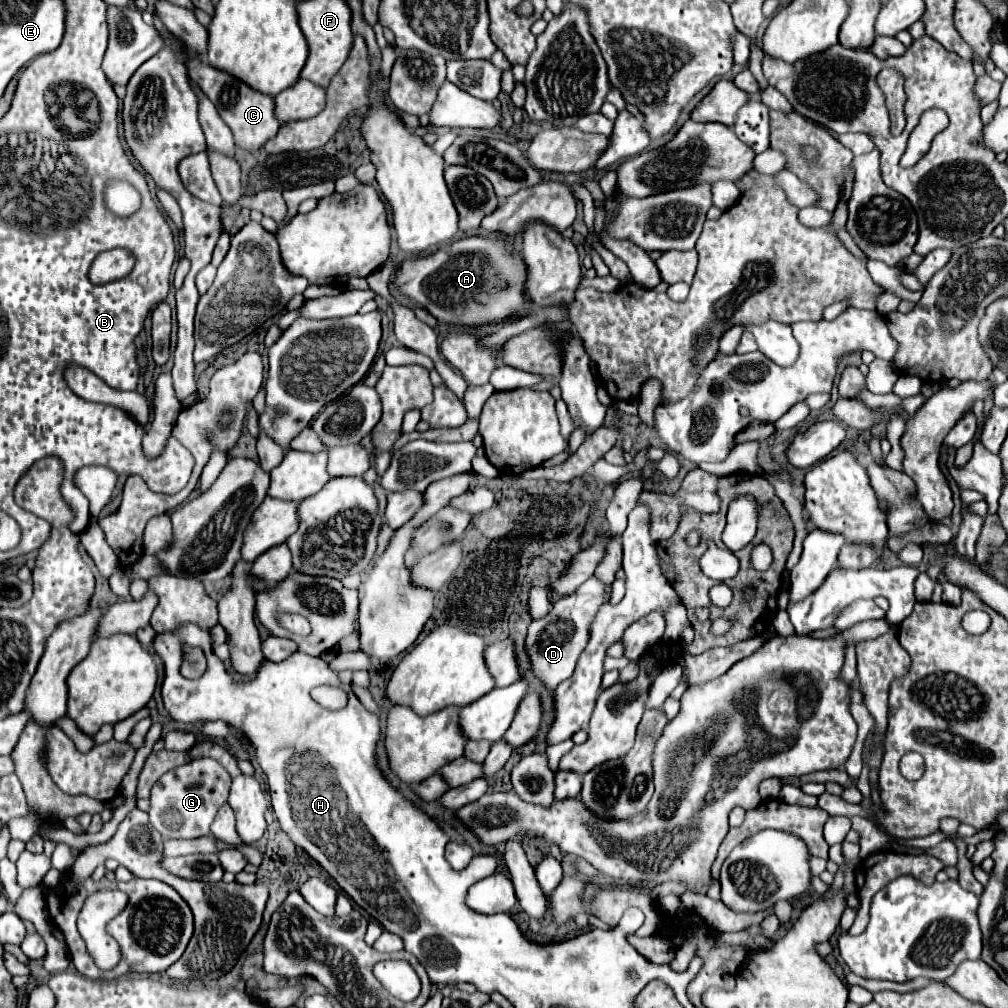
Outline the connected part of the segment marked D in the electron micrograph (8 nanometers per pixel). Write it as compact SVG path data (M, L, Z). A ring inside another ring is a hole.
M591 576L587 582L583 582L573 594L557 600L551 608L551 612L539 620L533 620L529 624L527 634L527 652L533 664L533 672L539 680L543 680L549 688L559 686L563 680L571 676L575 670L575 664L579 660L579 654L583 652L583 646L587 646L589 640L589 628L595 620L599 608L611 600L611 594L607 594L607 586Z

